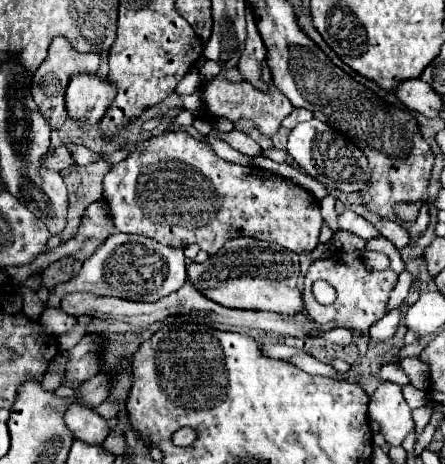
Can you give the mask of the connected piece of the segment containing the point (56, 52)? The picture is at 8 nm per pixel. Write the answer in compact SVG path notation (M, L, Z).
M55 38L51 42L49 56L45 58L43 66L35 72L33 86L31 86L33 100L35 100L37 108L39 108L39 112L49 122L51 130L59 130L63 126L63 122L67 120L67 110L65 110L65 104L63 104L65 100L63 98L65 98L65 90L67 90L69 80L73 76L77 76L77 74L97 74L99 64L101 64L101 56L99 54L81 54L81 52L73 50L65 38Z

